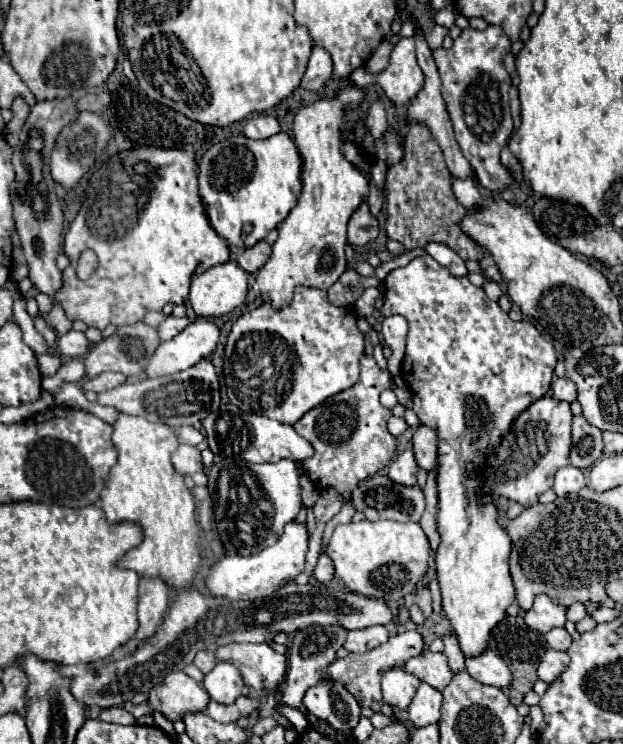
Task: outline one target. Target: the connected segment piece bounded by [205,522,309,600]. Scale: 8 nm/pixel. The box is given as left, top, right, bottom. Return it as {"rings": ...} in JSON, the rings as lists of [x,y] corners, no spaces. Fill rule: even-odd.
{"rings":[[[291,522],[287,524],[285,532],[277,540],[275,546],[265,548],[251,556],[225,556],[217,564],[211,566],[207,576],[207,588],[211,596],[215,598],[227,598],[227,600],[263,600],[271,594],[275,594],[279,588],[287,582],[295,581],[297,574],[305,566],[305,554],[307,554],[309,534],[305,524]]]}

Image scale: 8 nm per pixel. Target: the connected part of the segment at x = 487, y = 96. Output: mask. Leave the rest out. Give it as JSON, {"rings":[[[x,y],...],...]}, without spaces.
{"rings":[[[487,26],[485,30],[463,30],[449,50],[433,50],[455,138],[463,150],[463,156],[471,162],[481,186],[491,192],[499,192],[501,188],[513,184],[511,172],[499,162],[499,152],[513,132],[513,118],[509,112],[511,76],[503,66],[503,58],[509,48],[511,40],[503,28]]]}

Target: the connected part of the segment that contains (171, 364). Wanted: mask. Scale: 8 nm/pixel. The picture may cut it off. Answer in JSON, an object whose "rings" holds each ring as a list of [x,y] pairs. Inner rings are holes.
{"rings":[[[197,318],[183,332],[179,332],[179,336],[175,336],[173,340],[161,342],[157,346],[157,350],[153,352],[153,356],[149,358],[149,362],[147,362],[145,370],[143,370],[145,378],[161,378],[161,376],[175,374],[175,372],[191,368],[193,364],[197,364],[201,358],[207,358],[215,350],[217,340],[219,340],[217,324],[213,320],[207,320],[207,318]]]}

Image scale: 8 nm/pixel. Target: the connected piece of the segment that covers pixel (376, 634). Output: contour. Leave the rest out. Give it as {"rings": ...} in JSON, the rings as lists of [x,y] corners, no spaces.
{"rings":[[[369,626],[363,630],[351,630],[345,642],[345,650],[361,654],[385,644],[387,638],[389,638],[389,632],[385,626]]]}

